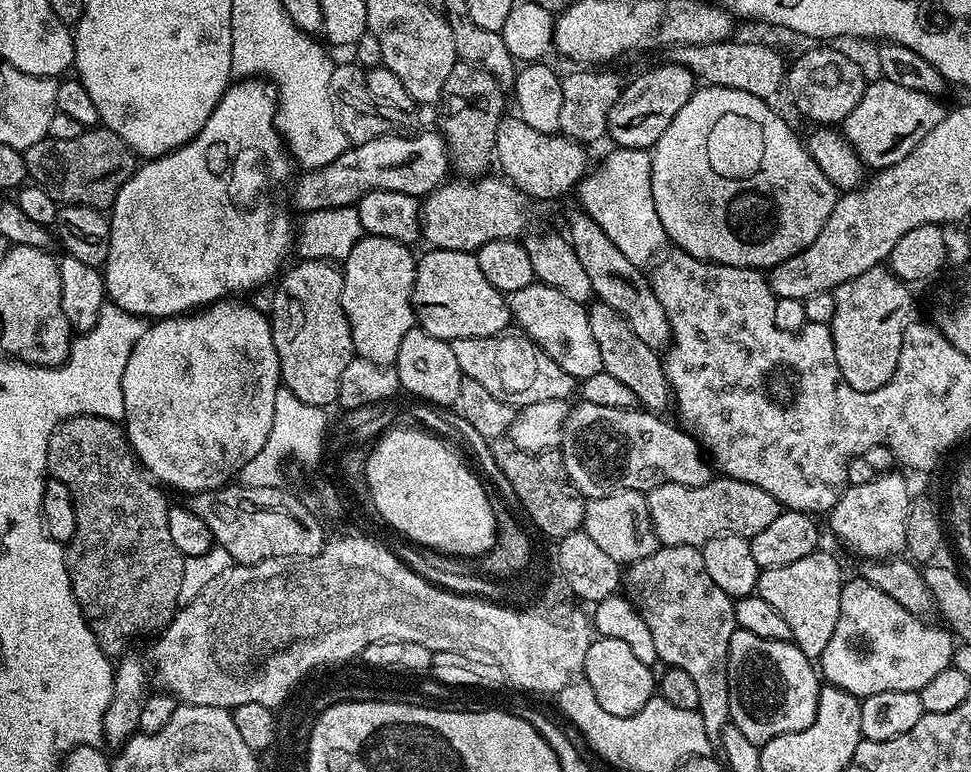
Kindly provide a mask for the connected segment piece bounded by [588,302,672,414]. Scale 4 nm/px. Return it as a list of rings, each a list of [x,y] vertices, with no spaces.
[[[599,302],[593,303],[588,308],[588,321],[590,331],[594,334],[594,342],[598,342],[598,350],[602,354],[602,371],[618,378],[630,390],[634,390],[637,401],[647,411],[653,414],[663,413],[664,407],[669,407],[672,400],[672,387],[664,373],[662,356],[657,349],[646,346],[634,330],[630,330],[627,322],[620,317],[610,306]]]

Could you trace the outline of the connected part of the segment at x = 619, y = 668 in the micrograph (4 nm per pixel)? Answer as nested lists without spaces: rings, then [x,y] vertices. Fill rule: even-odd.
[[[600,636],[593,639],[590,650],[586,650],[583,679],[587,680],[590,690],[594,690],[594,698],[598,698],[598,706],[610,714],[633,716],[654,698],[658,688],[658,680],[653,669],[646,662],[641,662],[626,642],[618,642],[618,638]]]

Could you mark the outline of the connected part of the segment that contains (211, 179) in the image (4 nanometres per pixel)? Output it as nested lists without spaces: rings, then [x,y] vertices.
[[[237,79],[235,82],[229,83],[218,106],[210,114],[210,118],[206,118],[206,126],[202,126],[202,130],[198,130],[198,134],[193,140],[180,148],[175,148],[173,152],[149,159],[137,167],[130,179],[122,186],[122,190],[118,190],[116,200],[110,209],[112,226],[110,254],[102,266],[102,271],[104,273],[104,295],[111,303],[119,306],[123,312],[147,318],[152,322],[165,320],[168,316],[183,316],[209,304],[215,304],[217,300],[235,297],[237,295],[235,292],[248,292],[251,288],[266,283],[272,275],[275,277],[285,267],[284,259],[287,258],[288,251],[291,253],[294,248],[294,224],[292,228],[287,214],[279,212],[274,205],[268,204],[268,195],[279,184],[286,183],[288,179],[289,183],[293,179],[294,161],[285,145],[283,136],[280,135],[279,128],[276,127],[277,107],[277,97],[263,79]]]

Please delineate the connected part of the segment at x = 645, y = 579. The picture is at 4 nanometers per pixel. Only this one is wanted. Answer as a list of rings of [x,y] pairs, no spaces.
[[[660,546],[654,554],[627,565],[622,572],[622,592],[650,629],[657,661],[690,674],[698,690],[698,711],[706,726],[706,734],[714,742],[719,741],[722,730],[732,719],[728,689],[728,647],[737,629],[733,597],[728,596],[726,590],[720,589],[710,574],[706,574],[703,551],[699,547],[690,546]]]

